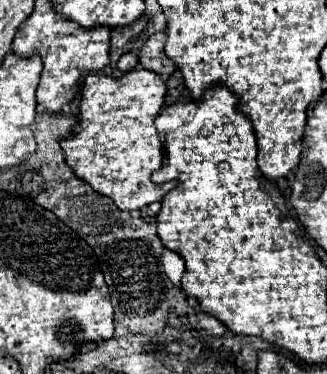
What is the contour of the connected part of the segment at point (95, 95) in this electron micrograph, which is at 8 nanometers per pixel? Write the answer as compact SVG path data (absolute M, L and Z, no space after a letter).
M133 69L119 79L87 75L83 81L81 129L61 143L65 161L77 177L87 181L97 193L111 197L121 211L133 211L161 201L177 187L175 181L161 185L151 181L153 171L159 171L163 161L163 147L153 121L165 103L165 95L167 87L161 77L145 69Z

